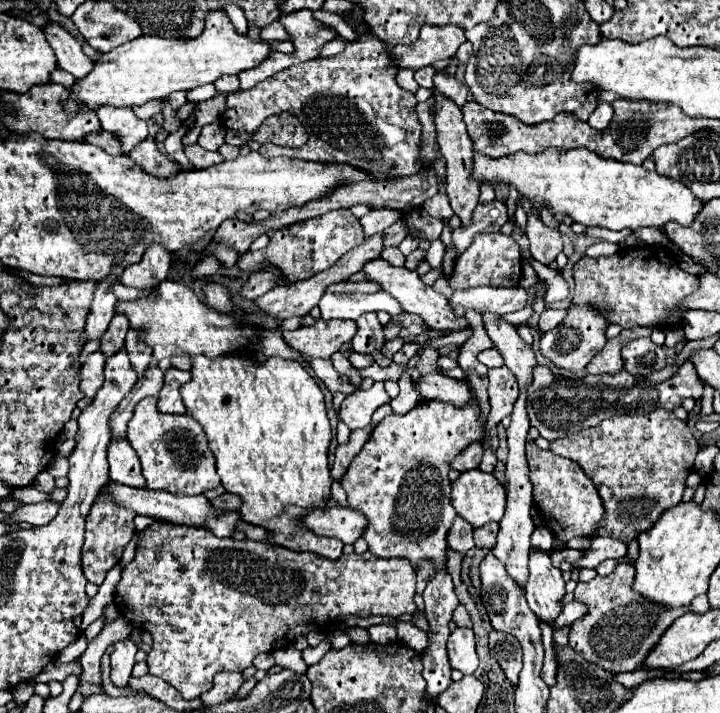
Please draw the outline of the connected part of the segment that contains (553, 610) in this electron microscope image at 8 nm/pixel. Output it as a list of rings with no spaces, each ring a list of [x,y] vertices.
[[[533,550],[529,558],[529,580],[525,596],[539,622],[555,626],[555,618],[561,614],[561,602],[565,594],[567,592],[561,570],[551,566],[547,552]]]

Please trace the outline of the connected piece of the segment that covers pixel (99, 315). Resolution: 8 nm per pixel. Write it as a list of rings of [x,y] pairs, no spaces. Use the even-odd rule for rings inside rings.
[[[123,268],[111,270],[111,276],[103,278],[103,284],[97,284],[95,300],[93,300],[93,306],[91,306],[91,314],[89,314],[87,324],[85,324],[85,332],[87,332],[89,340],[95,340],[95,338],[103,336],[103,332],[107,330],[107,326],[109,326],[113,314],[115,314],[117,298],[111,292],[111,280],[115,280],[115,284],[119,284],[121,282],[121,278],[119,278],[121,274],[123,274]]]

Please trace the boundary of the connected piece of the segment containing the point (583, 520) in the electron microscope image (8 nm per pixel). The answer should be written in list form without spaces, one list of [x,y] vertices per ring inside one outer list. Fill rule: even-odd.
[[[529,442],[527,464],[529,464],[531,484],[533,484],[535,506],[541,510],[541,514],[545,514],[547,528],[563,542],[575,536],[591,538],[597,530],[597,524],[605,516],[605,508],[597,490],[593,488],[593,482],[581,472],[577,462],[563,456],[555,456],[549,450],[541,450],[535,442]]]

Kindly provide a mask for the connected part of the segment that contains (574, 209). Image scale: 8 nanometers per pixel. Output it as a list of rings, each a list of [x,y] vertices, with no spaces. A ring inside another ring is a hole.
[[[555,148],[541,154],[517,152],[497,160],[475,154],[473,176],[479,182],[489,180],[491,184],[513,184],[519,194],[539,206],[539,210],[533,208],[537,214],[545,208],[545,204],[549,204],[555,214],[567,214],[579,224],[607,230],[637,230],[643,226],[663,228],[667,222],[691,226],[695,214],[699,214],[703,208],[703,202],[685,184],[645,170],[643,166],[601,158],[587,148],[575,148],[565,154],[557,152]]]

